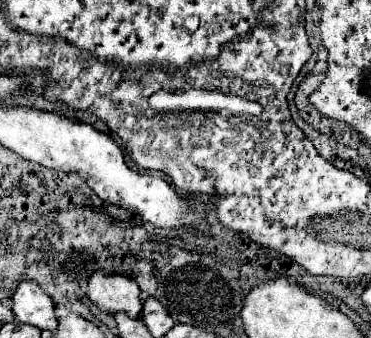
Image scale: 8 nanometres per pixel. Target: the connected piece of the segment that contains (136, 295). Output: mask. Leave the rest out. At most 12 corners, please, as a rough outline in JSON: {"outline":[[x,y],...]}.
{"outline":[[96,271],[88,299],[104,313],[142,313],[140,287],[126,275]]}

